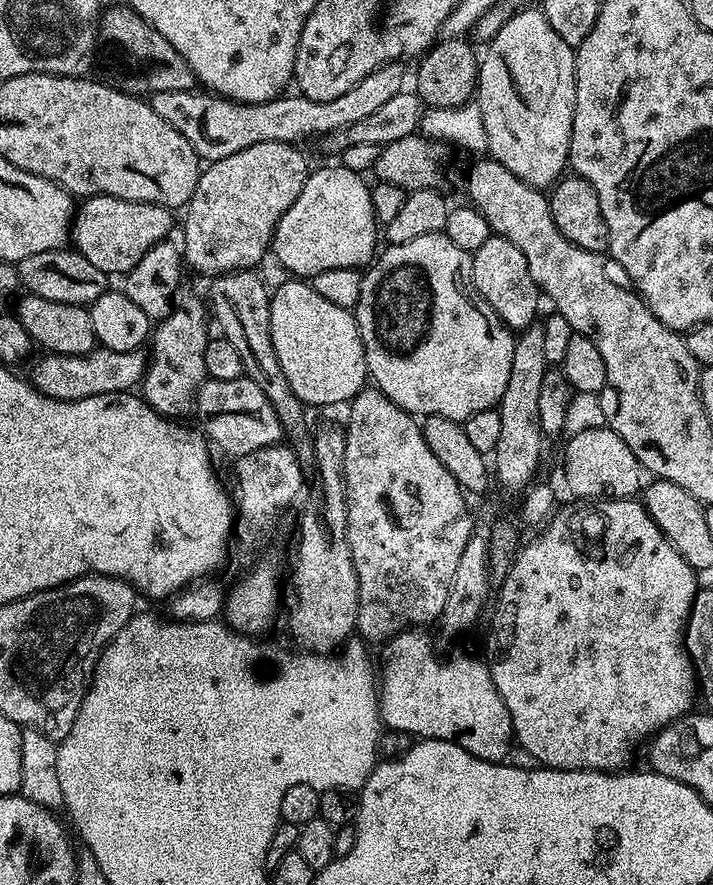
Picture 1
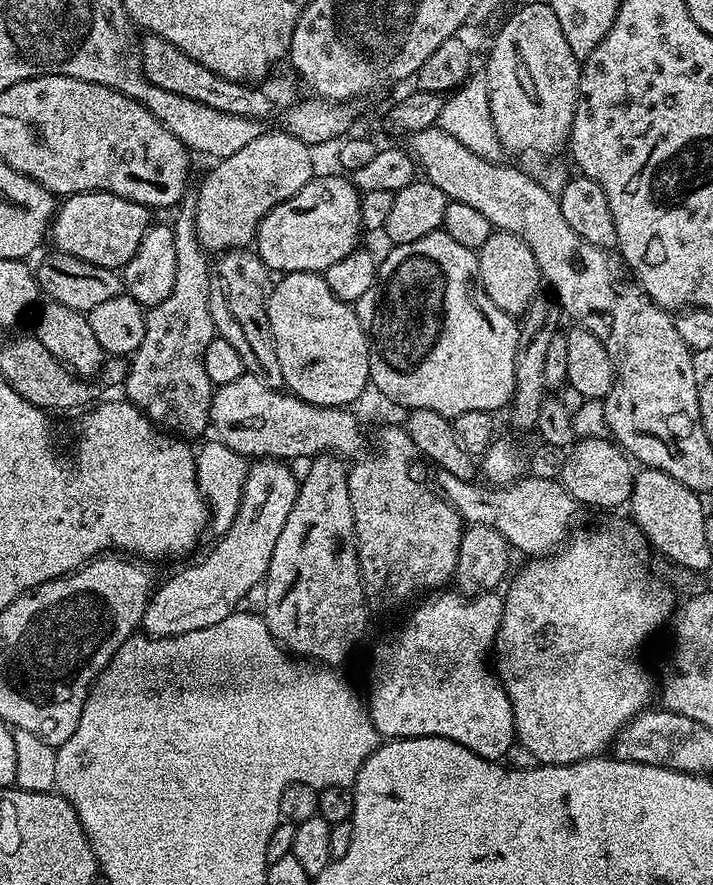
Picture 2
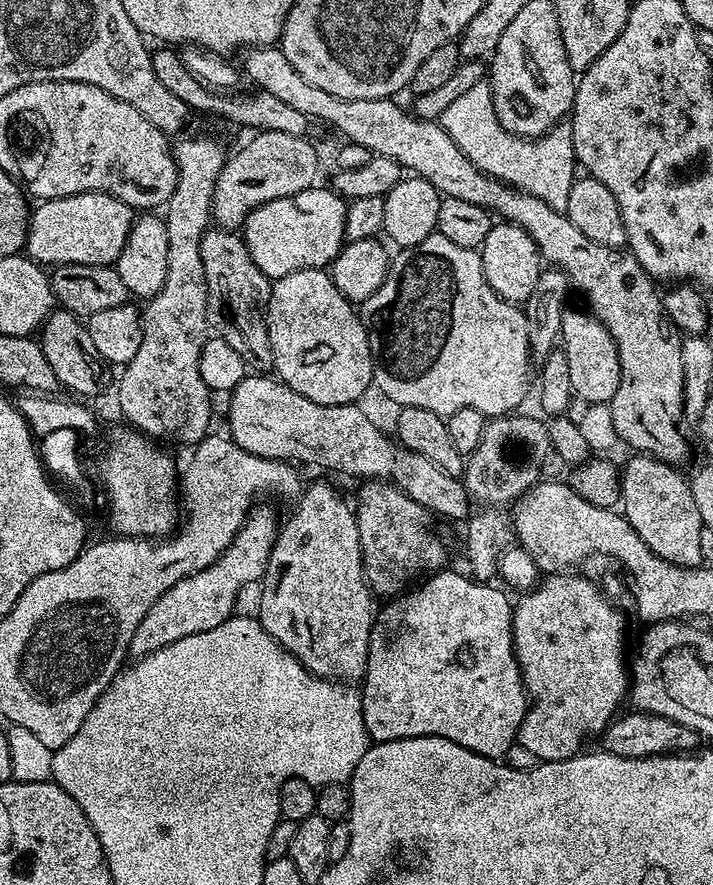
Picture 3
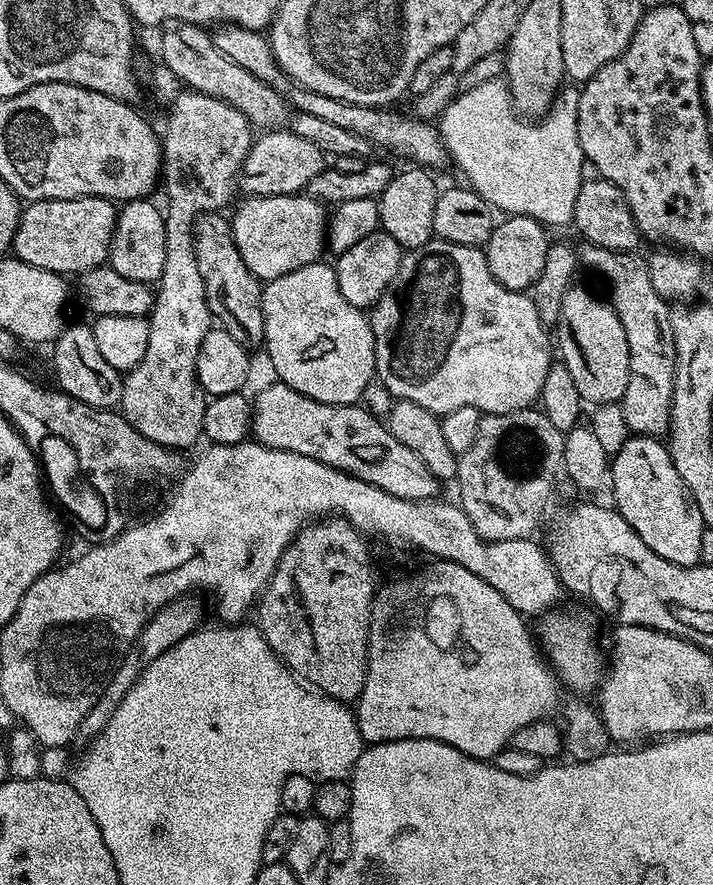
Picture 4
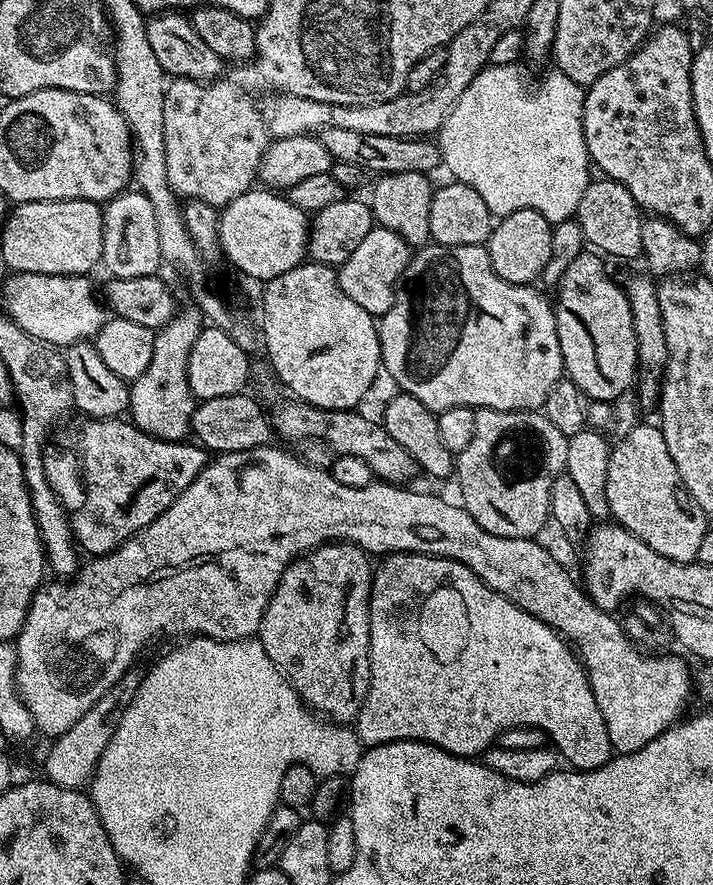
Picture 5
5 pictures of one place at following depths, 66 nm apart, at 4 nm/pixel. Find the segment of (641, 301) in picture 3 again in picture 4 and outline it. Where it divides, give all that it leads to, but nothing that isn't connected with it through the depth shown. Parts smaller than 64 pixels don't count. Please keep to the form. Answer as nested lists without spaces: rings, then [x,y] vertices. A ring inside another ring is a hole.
[[[221,24],[211,33],[214,46],[230,58],[242,70],[250,70],[254,78],[261,80],[284,97],[295,111],[314,114],[314,118],[322,118],[333,126],[342,126],[342,130],[350,130],[354,134],[371,140],[377,149],[385,148],[396,156],[405,156],[408,162],[421,168],[437,170],[448,160],[448,151],[444,149],[444,140],[440,137],[439,127],[435,123],[417,118],[415,115],[399,116],[396,112],[388,112],[384,106],[366,104],[348,104],[344,100],[326,98],[326,94],[314,94],[310,90],[293,84],[283,70],[276,65],[272,47],[268,45],[267,35],[263,31],[255,32],[237,24]],[[585,243],[578,252],[578,260],[592,272],[608,279],[612,287],[610,303],[626,330],[630,342],[630,382],[626,394],[619,400],[629,433],[637,436],[663,437],[672,416],[672,391],[676,373],[676,355],[670,327],[670,304],[663,300],[650,282],[648,265],[632,252],[615,252]]]

